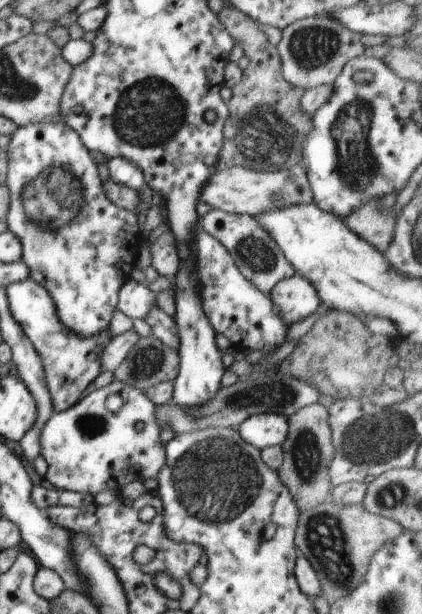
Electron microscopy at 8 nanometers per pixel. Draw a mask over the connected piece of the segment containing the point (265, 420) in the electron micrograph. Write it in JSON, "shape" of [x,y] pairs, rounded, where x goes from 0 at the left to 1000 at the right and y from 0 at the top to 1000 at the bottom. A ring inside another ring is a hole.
{"shape":[[[652,673],[592,678],[559,697],[581,721],[616,733],[668,725],[682,708],[682,684]]]}

